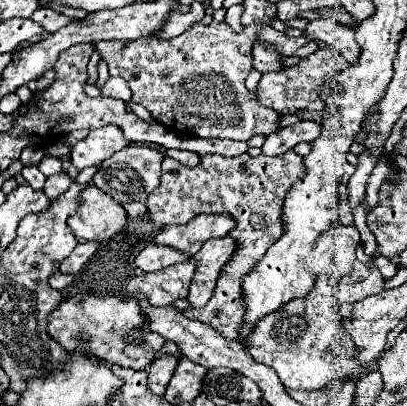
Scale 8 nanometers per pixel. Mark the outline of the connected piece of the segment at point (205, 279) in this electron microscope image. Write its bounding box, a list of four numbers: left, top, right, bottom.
[187,237,237,307]

